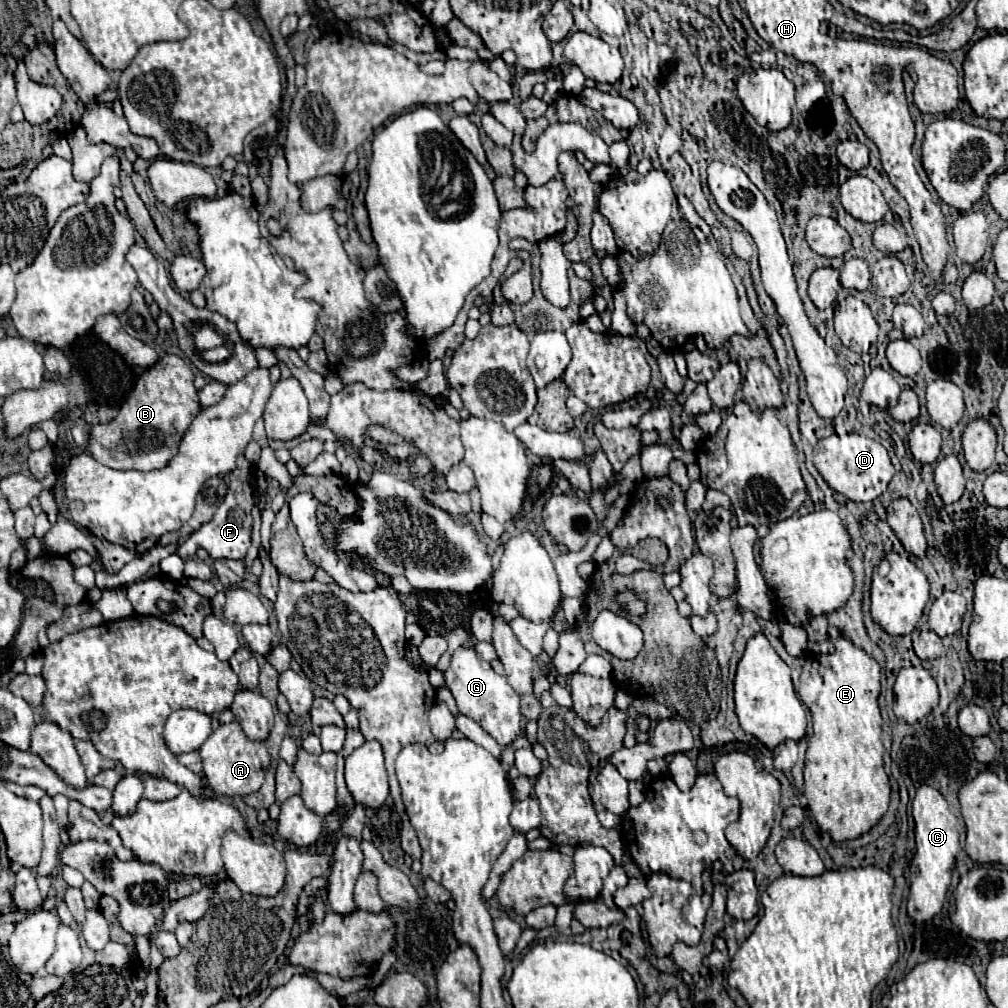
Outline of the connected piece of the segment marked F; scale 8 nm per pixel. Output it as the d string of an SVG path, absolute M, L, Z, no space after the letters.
M240 456L236 470L230 474L230 484L228 484L228 494L220 508L216 510L214 518L200 526L196 532L190 534L190 538L178 548L178 556L182 560L188 560L196 554L198 548L204 548L210 558L220 560L220 558L238 558L242 560L250 548L250 532L252 532L252 506L254 506L254 486L252 486L252 464Z

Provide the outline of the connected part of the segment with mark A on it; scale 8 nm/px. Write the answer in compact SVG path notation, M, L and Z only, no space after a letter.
M238 722L220 724L200 748L204 776L216 794L246 796L256 792L264 782L264 772L270 764L266 742L252 742L246 738Z

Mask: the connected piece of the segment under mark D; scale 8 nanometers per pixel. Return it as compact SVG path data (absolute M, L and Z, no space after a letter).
M832 434L828 438L818 440L814 448L814 466L832 490L844 494L854 502L876 500L887 491L888 484L894 476L894 466L886 448L880 442L870 440L862 434L846 434L842 438L838 434Z

